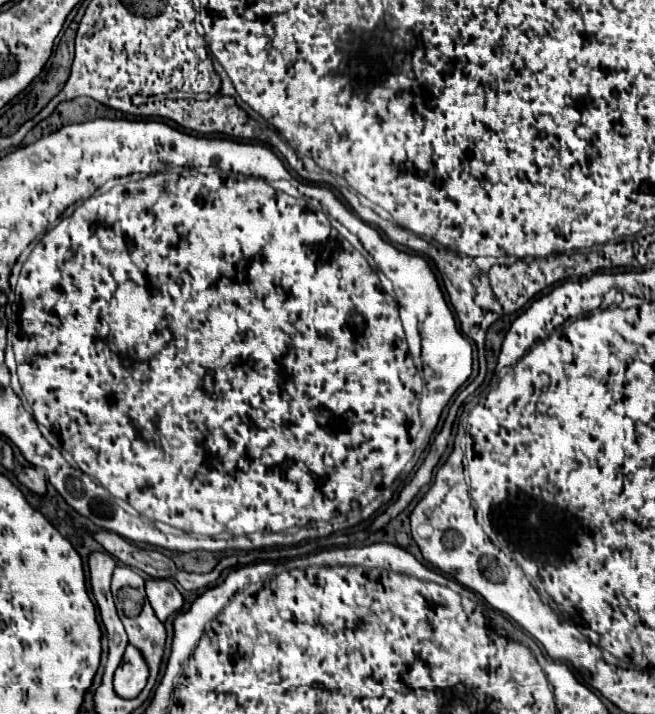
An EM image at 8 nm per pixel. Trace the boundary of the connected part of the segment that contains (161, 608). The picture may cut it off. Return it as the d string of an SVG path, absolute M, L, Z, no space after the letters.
M163 578L147 580L145 590L147 590L147 600L151 602L161 622L165 622L169 614L177 612L183 606L183 596L171 580L163 580Z

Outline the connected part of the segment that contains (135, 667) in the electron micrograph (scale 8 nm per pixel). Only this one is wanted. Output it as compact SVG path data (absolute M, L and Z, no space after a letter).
M129 644L115 672L115 680L113 680L115 692L121 698L135 698L145 688L145 684L147 684L147 662L143 660L139 648Z

